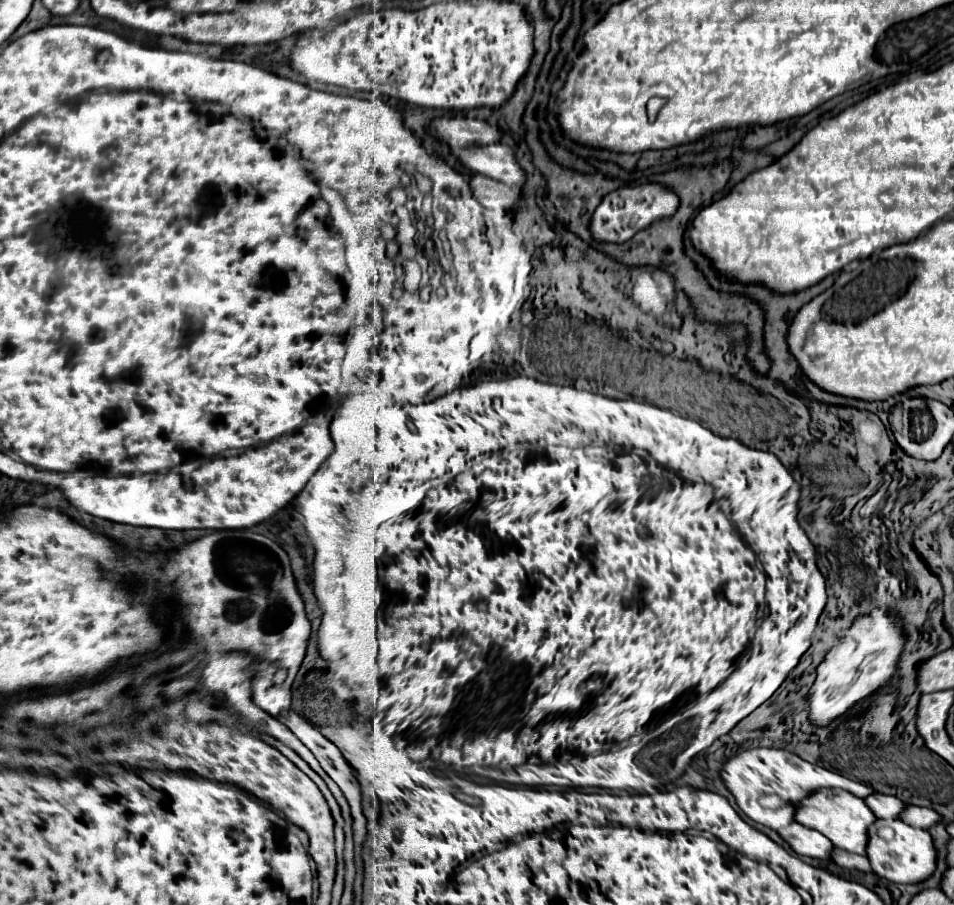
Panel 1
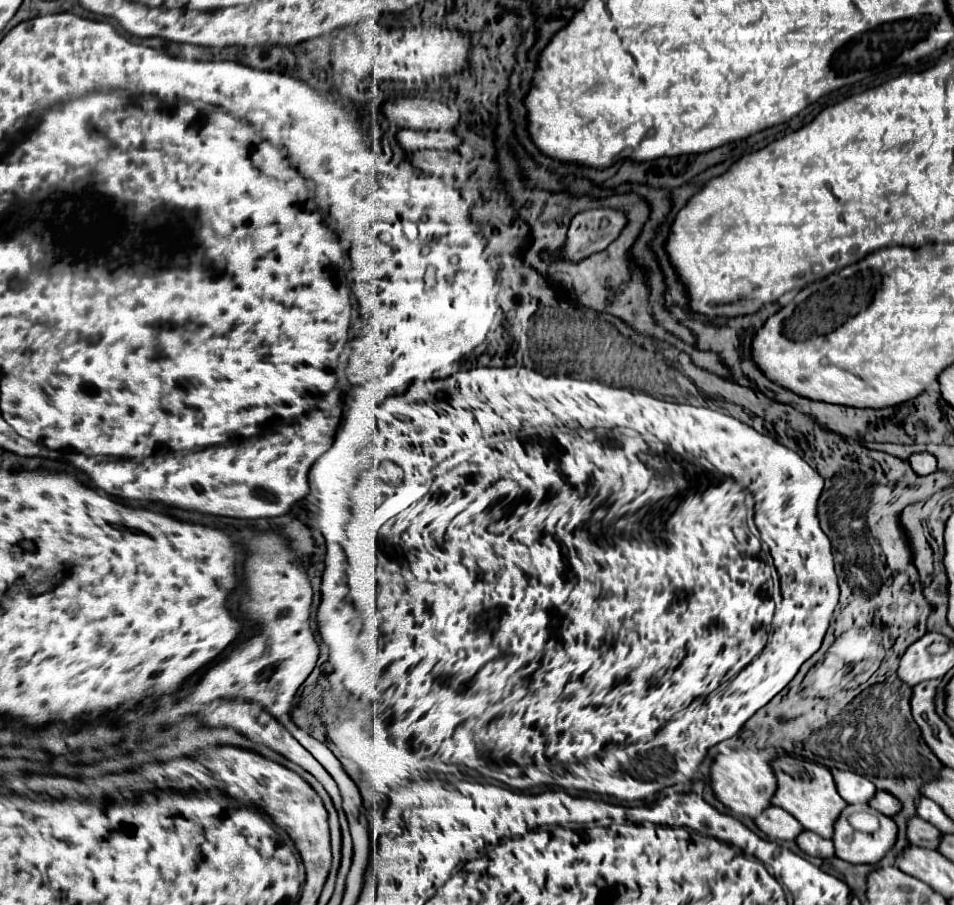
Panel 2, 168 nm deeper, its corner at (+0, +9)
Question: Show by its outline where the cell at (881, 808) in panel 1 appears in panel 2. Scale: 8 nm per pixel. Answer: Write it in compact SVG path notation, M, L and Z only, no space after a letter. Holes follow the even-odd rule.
M832 770L832 776L834 776L834 782L836 782L840 796L848 804L856 804L856 802L866 804L876 796L876 786L872 786L872 782L860 774Z

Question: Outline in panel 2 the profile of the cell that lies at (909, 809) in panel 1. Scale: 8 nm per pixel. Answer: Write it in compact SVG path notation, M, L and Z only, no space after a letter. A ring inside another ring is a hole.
M878 792L868 804L886 816L894 816L900 812L900 800L894 798L892 794L886 794L886 792Z

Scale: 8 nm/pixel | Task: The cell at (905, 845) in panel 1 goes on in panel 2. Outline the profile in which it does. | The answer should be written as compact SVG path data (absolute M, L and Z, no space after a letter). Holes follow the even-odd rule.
M848 806L834 826L834 846L836 856L852 862L852 864L878 864L888 852L894 852L898 840L898 824L884 814L880 818L880 830L874 834L866 834L854 830L848 822L848 814L856 812L856 806Z

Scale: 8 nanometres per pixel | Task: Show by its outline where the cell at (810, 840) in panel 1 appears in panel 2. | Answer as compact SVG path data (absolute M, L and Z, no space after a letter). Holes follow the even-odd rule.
M778 806L764 810L754 818L754 822L764 834L778 842L794 842L804 832L804 826L800 826L796 818L792 818L792 814L780 810Z

